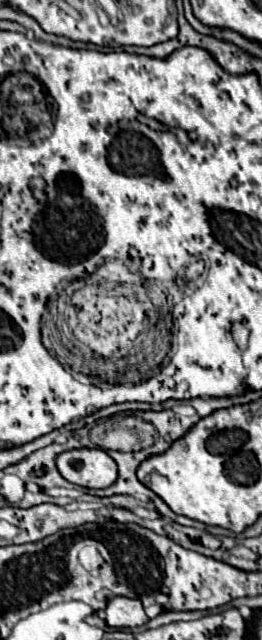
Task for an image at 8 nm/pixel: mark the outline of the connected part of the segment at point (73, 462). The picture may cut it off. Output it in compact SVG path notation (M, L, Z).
M99 448L67 450L57 456L57 468L67 482L93 490L109 488L119 476L115 460Z

